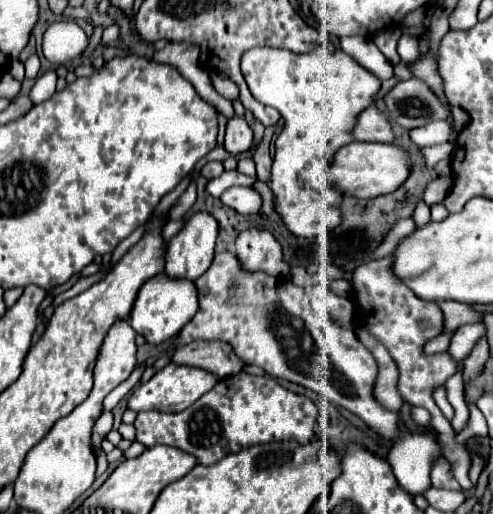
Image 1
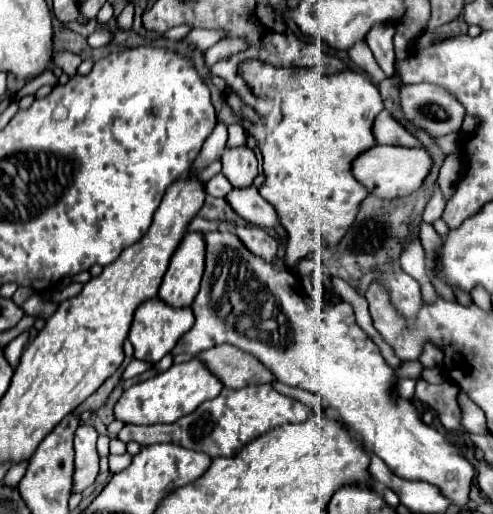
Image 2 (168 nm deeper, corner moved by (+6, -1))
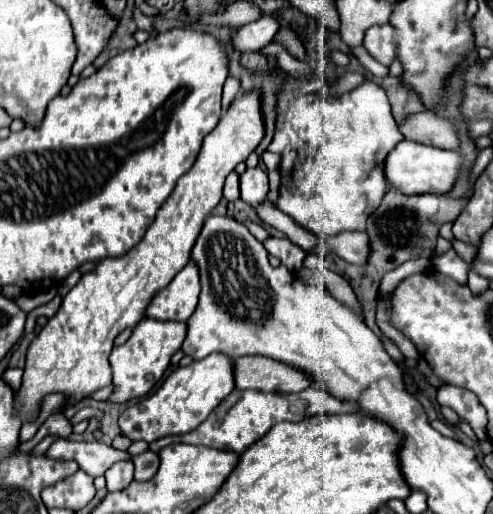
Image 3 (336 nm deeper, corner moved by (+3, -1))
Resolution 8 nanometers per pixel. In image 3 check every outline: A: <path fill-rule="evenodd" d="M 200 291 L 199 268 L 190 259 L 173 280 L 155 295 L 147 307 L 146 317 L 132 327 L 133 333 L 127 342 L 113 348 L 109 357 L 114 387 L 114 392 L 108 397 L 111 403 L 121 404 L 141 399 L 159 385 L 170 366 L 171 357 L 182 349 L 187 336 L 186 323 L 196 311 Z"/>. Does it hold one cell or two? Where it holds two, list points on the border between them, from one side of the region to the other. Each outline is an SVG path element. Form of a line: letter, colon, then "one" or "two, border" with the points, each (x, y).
A: two, border (146, 317), (183, 321), (185, 323)

